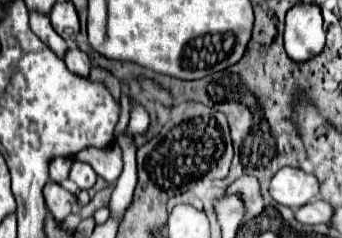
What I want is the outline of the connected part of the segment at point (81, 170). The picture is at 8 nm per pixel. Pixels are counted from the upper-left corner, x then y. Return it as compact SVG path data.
M73 161L69 179L77 183L79 189L91 189L95 185L97 173L93 171L93 167L89 163L81 163L81 161Z

